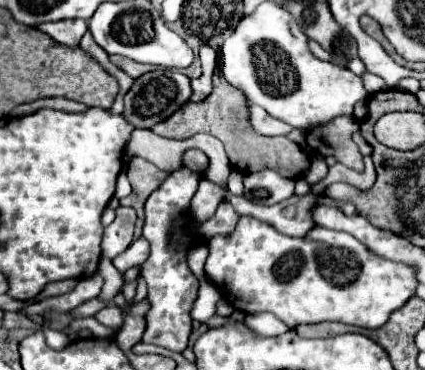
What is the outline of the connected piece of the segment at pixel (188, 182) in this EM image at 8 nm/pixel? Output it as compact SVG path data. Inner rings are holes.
M179 168L171 172L165 182L145 202L145 226L143 226L143 238L151 246L149 258L141 264L141 276L147 284L147 302L149 310L145 314L147 330L143 334L143 340L173 352L183 352L187 348L187 340L191 334L191 316L189 310L193 306L193 300L197 298L199 280L189 270L185 262L185 252L193 244L195 236L209 240L213 234L231 234L239 214L233 210L229 200L223 200L211 220L205 224L195 224L189 218L189 202L193 194L197 192L199 174L189 168Z

